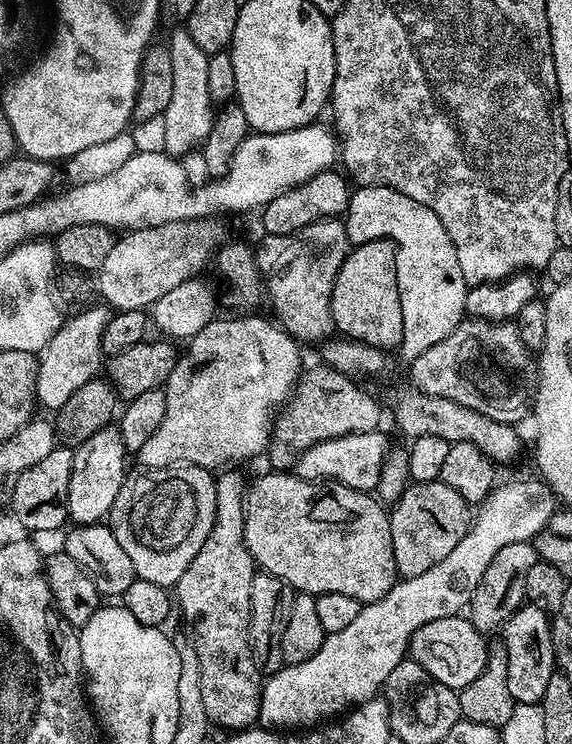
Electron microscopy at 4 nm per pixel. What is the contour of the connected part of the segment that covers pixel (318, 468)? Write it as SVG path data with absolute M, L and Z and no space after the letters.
M383 431L363 432L362 434L350 434L339 436L333 440L323 440L314 446L310 446L300 455L294 469L295 475L303 480L317 482L328 481L344 484L359 492L369 494L376 492L378 478L382 474L382 462L388 455L390 441L383 436Z

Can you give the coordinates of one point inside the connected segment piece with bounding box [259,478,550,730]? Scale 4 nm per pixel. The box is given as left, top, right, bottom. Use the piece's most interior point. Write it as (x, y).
(352, 665)

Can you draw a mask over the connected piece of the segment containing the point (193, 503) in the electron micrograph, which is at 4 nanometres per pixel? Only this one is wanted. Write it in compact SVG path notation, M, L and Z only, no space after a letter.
M182 464L171 468L155 467L139 473L141 476L129 475L125 479L122 490L118 490L118 498L114 498L114 506L109 510L106 520L112 529L114 538L126 550L130 562L134 562L137 577L146 582L158 582L158 586L171 589L182 578L186 566L202 550L202 542L210 534L214 526L216 513L216 482L213 473L206 468L195 468L192 464Z

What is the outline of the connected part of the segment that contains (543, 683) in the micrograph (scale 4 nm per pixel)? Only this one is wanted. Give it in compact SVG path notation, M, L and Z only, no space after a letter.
M525 603L509 615L502 628L502 639L508 655L508 685L513 701L516 704L540 704L546 694L546 686L550 686L550 674L554 670L552 621L549 613Z

